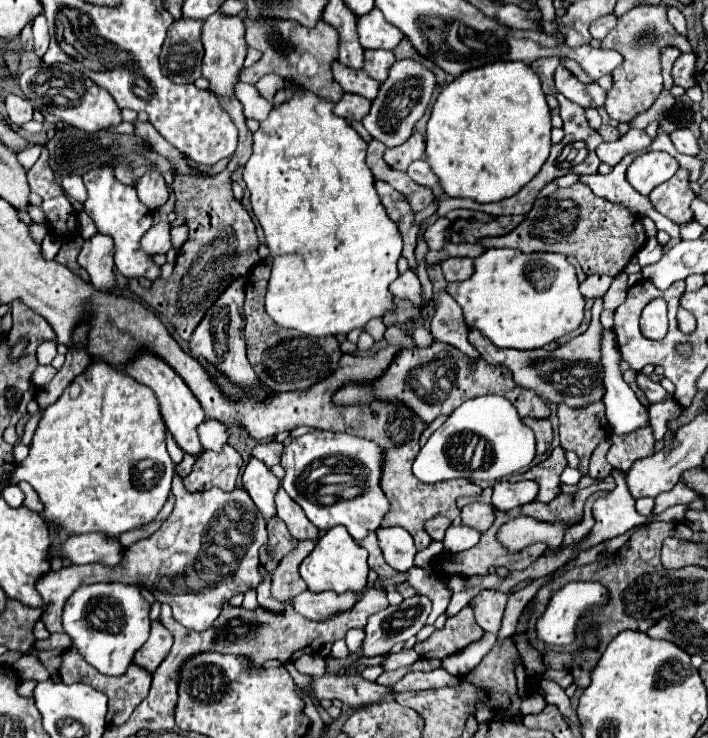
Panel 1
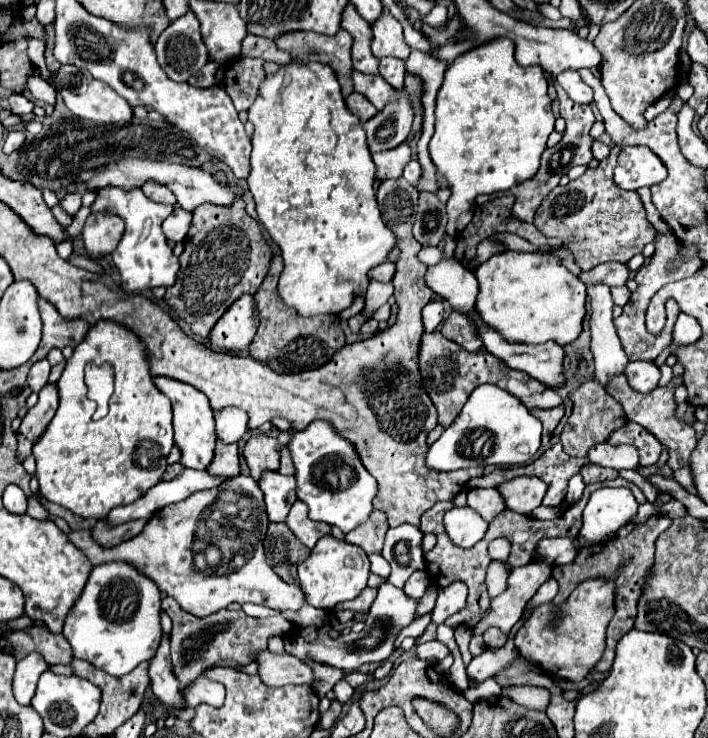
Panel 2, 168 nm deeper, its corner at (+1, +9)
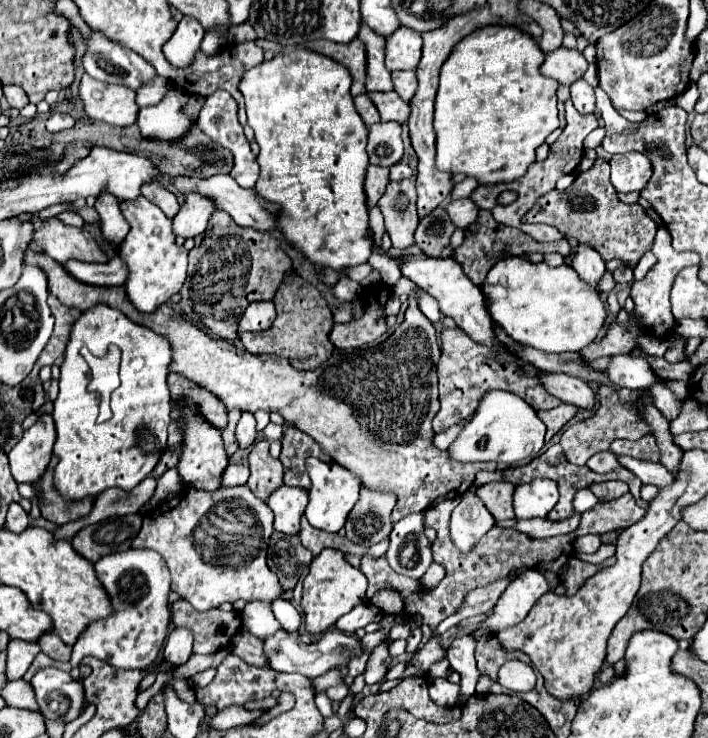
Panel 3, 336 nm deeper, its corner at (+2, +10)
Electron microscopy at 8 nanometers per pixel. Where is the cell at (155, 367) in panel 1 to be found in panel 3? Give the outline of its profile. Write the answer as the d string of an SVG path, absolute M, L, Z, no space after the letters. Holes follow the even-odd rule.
M191 410L189 412L189 422L185 422L183 426L183 432L187 434L185 436L185 448L183 448L183 454L181 454L181 462L177 466L183 482L189 486L189 488L195 488L195 490L217 490L221 488L221 476L227 468L227 452L223 448L223 440L221 440L221 432L217 432L213 426L209 426L209 422L205 422L203 418L197 418L197 412Z

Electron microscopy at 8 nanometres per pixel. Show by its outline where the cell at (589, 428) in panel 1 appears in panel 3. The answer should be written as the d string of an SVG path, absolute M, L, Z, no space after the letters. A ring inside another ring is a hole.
M601 384L599 408L595 410L595 414L589 420L579 422L575 426L569 426L561 436L561 446L563 446L563 452L571 464L585 464L593 454L609 450L611 442L617 438L639 440L647 434L651 434L651 426L641 418L641 414L633 406L625 406L625 402L619 400L619 394L613 386Z

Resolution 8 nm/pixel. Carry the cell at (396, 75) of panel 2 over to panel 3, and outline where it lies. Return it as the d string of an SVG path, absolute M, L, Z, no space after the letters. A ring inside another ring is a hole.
M407 70L393 72L393 84L395 84L395 92L397 92L405 102L411 102L411 98L415 96L415 90L417 90L415 72L407 72Z

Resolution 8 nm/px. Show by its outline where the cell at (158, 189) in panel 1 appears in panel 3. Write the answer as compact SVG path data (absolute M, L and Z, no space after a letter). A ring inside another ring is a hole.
M149 182L141 186L141 196L145 196L147 200L151 200L153 204L157 204L167 218L173 218L179 212L179 202L175 198L175 194L171 194L169 190L165 190L161 184Z

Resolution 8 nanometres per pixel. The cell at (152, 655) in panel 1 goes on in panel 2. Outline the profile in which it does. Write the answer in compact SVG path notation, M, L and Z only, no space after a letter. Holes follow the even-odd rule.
M164 633L154 657L148 661L148 677L150 677L150 689L156 695L158 701L162 701L166 707L180 709L184 707L184 701L180 697L178 681L174 679L172 667L170 667L170 649L168 649L170 635Z

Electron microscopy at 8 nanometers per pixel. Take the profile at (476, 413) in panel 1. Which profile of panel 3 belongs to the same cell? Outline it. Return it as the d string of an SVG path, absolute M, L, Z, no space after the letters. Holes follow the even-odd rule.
M503 390L485 394L473 420L461 430L459 438L449 446L451 458L459 462L505 462L515 464L525 458L535 458L545 444L545 424L539 420L533 408L527 406L519 396Z

